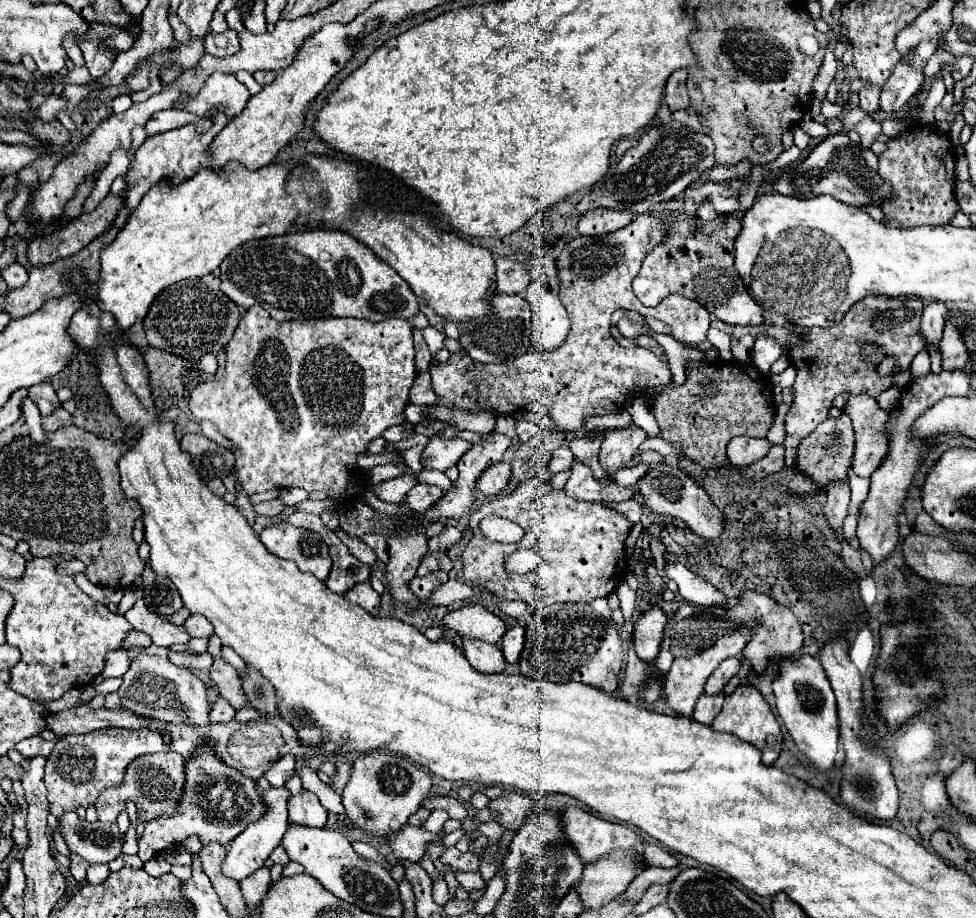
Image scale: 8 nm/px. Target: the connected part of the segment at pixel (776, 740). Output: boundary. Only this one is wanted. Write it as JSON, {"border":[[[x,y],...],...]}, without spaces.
{"border":[[[739,685],[729,697],[725,697],[723,709],[721,713],[715,717],[713,725],[715,731],[723,731],[723,733],[731,733],[735,737],[739,737],[741,741],[747,741],[755,747],[759,747],[763,751],[763,763],[765,765],[773,765],[773,761],[779,757],[781,753],[781,745],[783,745],[783,735],[779,729],[779,723],[775,719],[775,715],[771,713],[767,701],[761,697],[761,693],[755,687],[745,687]]]}

